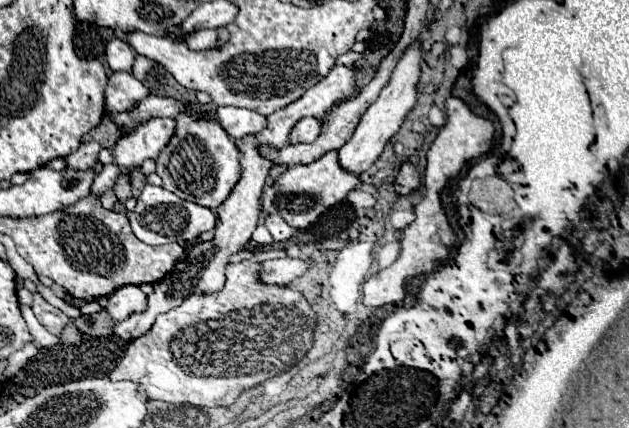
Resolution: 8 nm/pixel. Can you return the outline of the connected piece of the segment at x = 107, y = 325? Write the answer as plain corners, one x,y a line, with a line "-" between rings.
99,311
95,315
81,315
77,319
71,319
71,323
91,337
107,337
113,333
113,321
105,311

